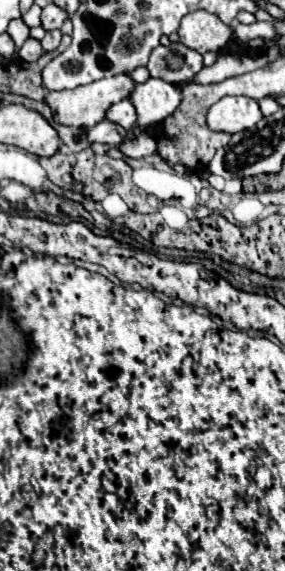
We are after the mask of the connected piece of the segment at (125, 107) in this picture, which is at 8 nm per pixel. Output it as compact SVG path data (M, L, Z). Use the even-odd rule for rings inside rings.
M120 100L106 110L106 118L122 128L130 128L134 124L134 106L128 100Z

